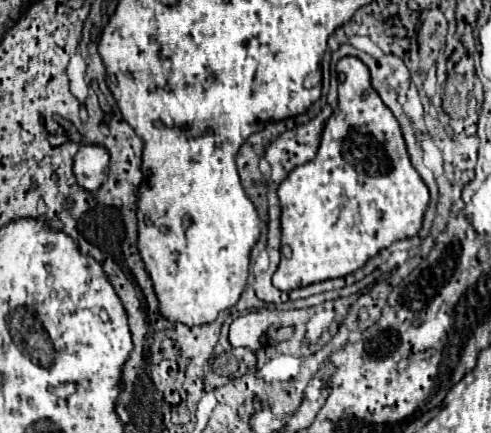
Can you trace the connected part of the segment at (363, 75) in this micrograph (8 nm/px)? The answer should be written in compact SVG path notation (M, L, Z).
M344 57L344 59L338 61L336 73L338 73L338 107L330 115L330 119L326 121L326 125L322 129L320 147L318 147L316 157L312 161L300 165L300 167L296 167L294 171L290 171L288 177L278 187L278 197L282 201L282 259L280 259L280 265L278 265L278 269L276 269L274 277L272 277L272 283L280 291L292 291L292 289L306 287L306 285L312 285L312 283L318 283L318 281L336 279L336 277L344 277L348 273L354 273L356 269L364 267L364 263L370 257L374 257L380 249L390 247L394 241L400 241L400 239L406 239L406 237L414 237L420 231L420 227L422 227L422 217L424 217L424 211L426 211L428 201L430 201L428 187L424 185L424 181L420 179L420 175L416 173L416 169L410 163L410 157L406 153L406 145L404 145L398 121L394 119L392 111L382 103L382 99L378 97L378 93L370 85L368 67L358 57Z

